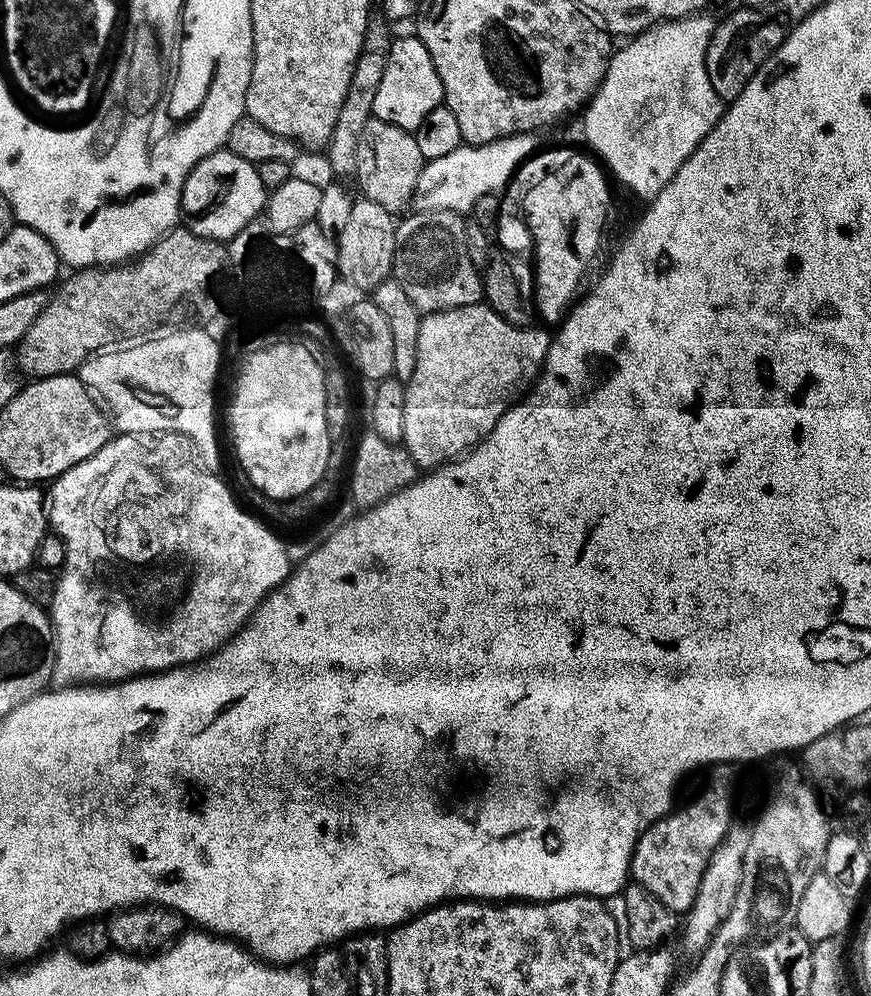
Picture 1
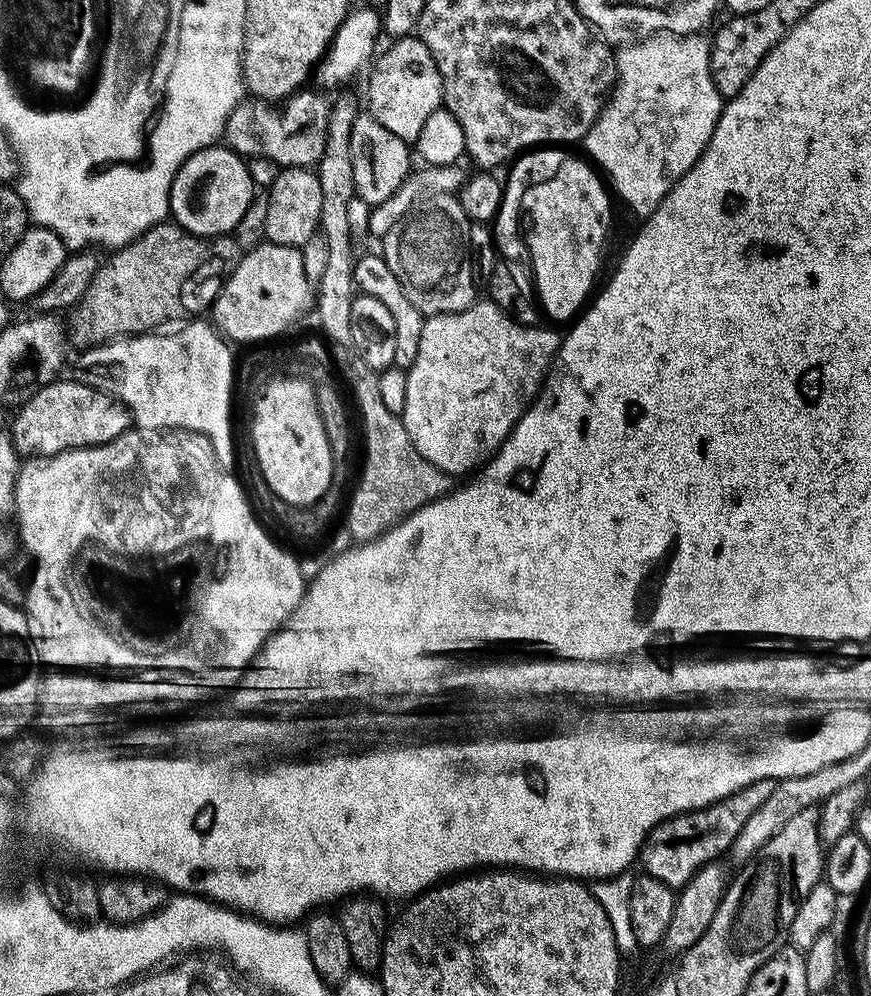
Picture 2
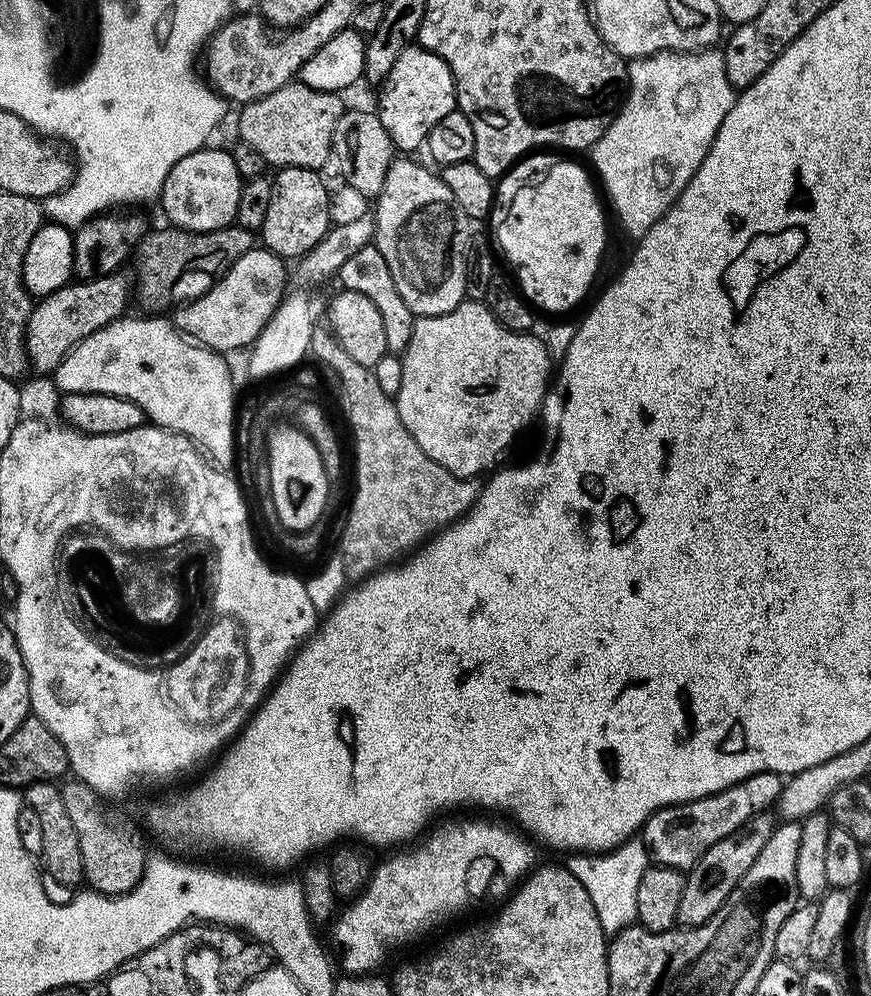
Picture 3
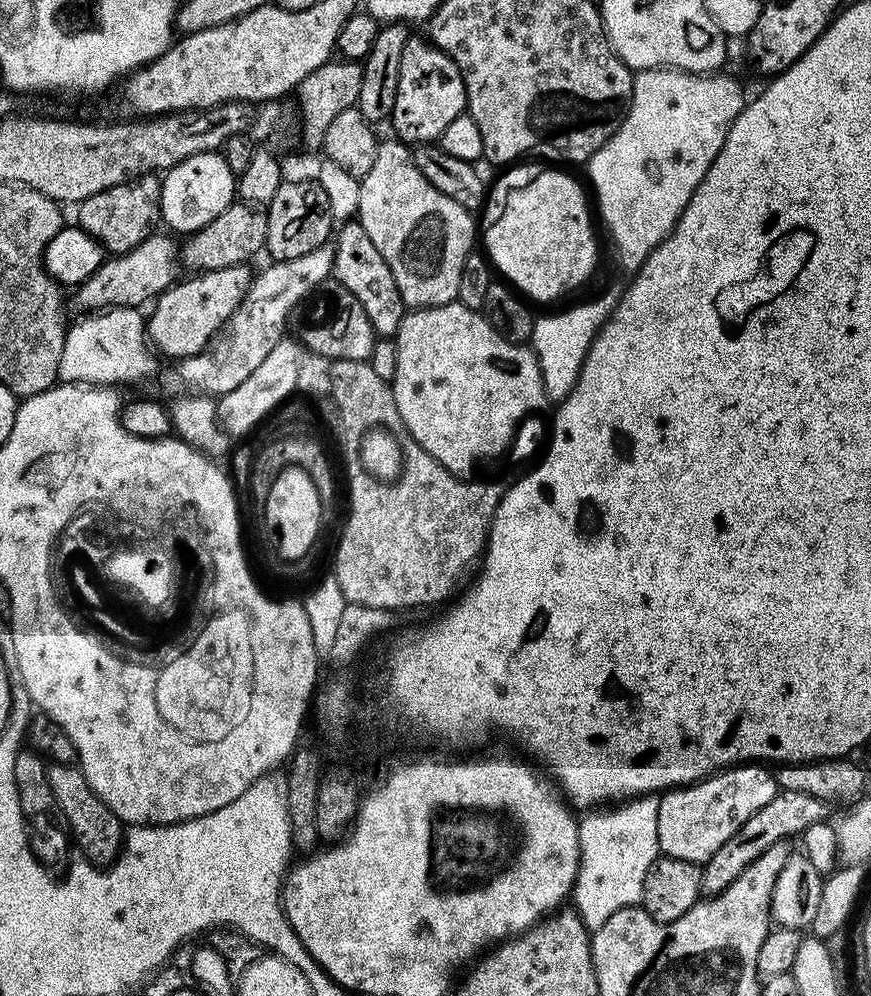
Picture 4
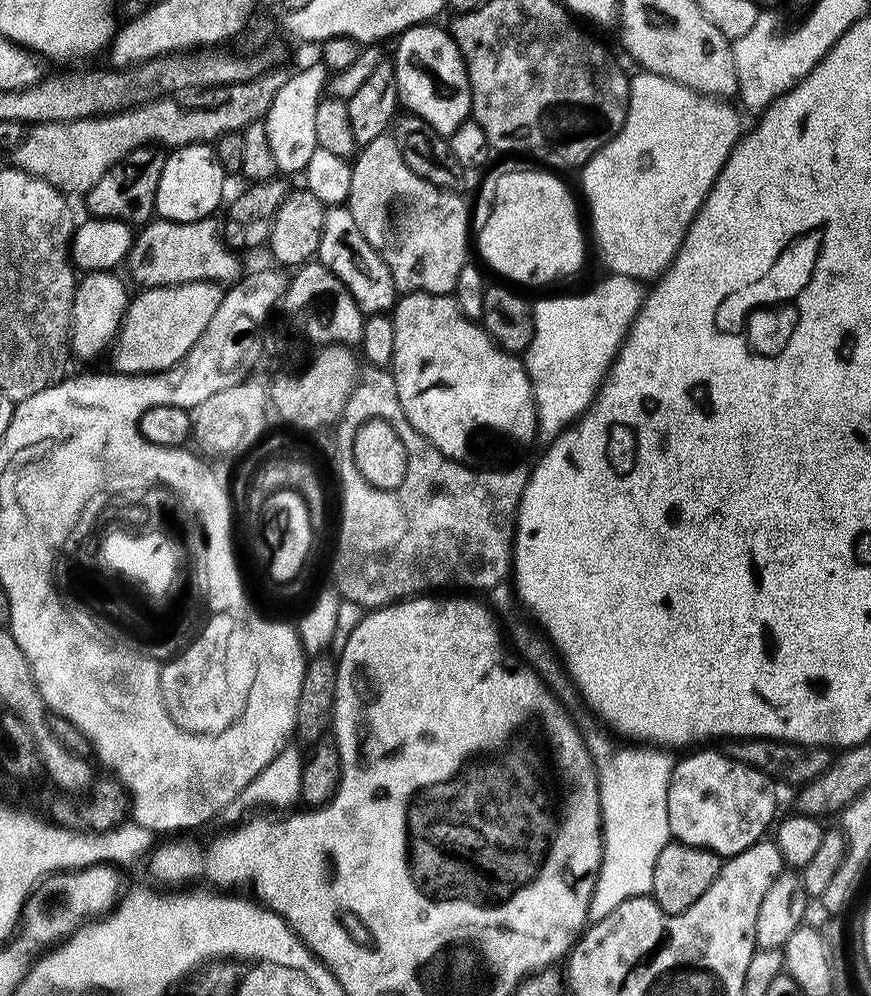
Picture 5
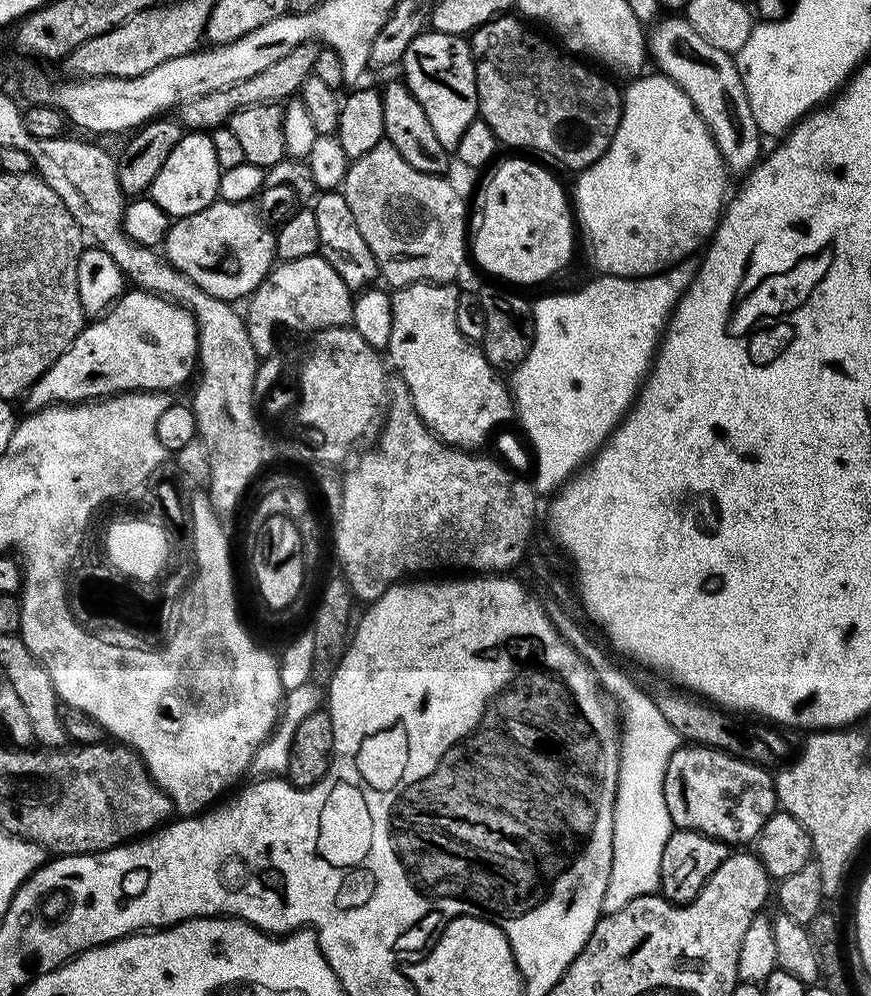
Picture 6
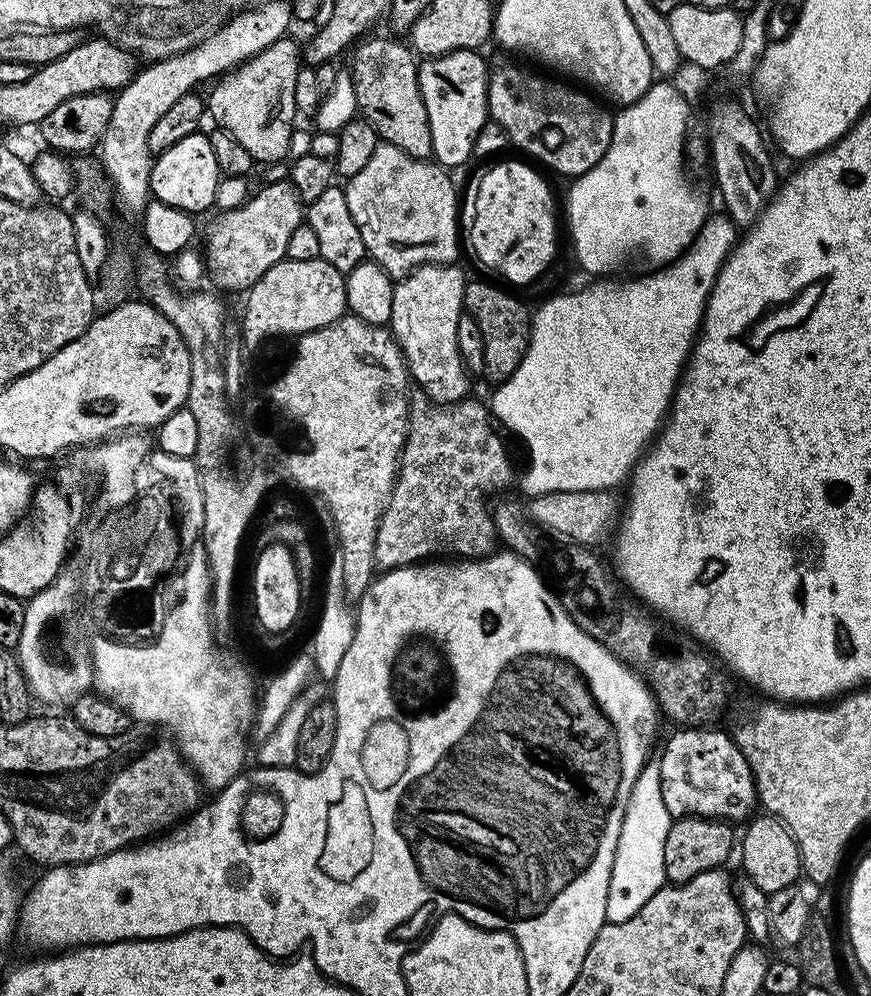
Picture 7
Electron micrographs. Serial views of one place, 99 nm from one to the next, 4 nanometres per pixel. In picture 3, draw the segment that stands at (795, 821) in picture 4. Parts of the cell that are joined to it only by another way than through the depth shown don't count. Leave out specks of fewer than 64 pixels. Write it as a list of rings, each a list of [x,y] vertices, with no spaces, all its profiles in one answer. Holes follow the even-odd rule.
[[[768,814],[751,816],[734,834],[726,834],[692,868],[687,869],[682,899],[678,906],[678,921],[686,928],[701,928],[708,920],[714,918],[715,912],[722,909],[730,894],[741,882],[743,875],[754,864],[774,829],[774,821]]]

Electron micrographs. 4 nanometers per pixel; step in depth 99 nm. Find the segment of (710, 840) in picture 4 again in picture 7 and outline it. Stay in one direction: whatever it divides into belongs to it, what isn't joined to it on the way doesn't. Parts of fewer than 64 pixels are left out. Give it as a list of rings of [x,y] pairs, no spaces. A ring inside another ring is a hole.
[[[681,727],[665,742],[664,753],[658,757],[662,802],[666,802],[666,810],[674,818],[705,816],[744,822],[758,808],[754,774],[731,735],[714,727]]]

